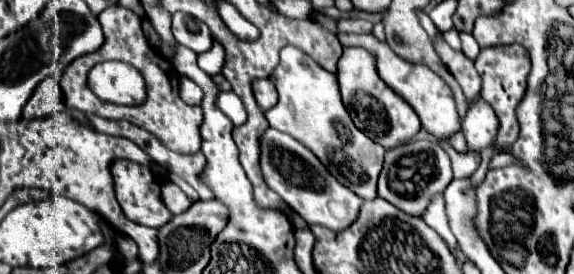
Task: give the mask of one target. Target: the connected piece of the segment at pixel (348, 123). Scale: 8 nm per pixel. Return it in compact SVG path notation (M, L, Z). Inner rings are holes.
M284 47L280 51L280 63L270 79L280 95L278 103L266 111L270 127L302 141L302 145L306 145L322 161L322 165L326 165L326 169L358 197L374 199L376 179L382 169L386 149L356 129L342 105L336 75L322 69L298 47Z

